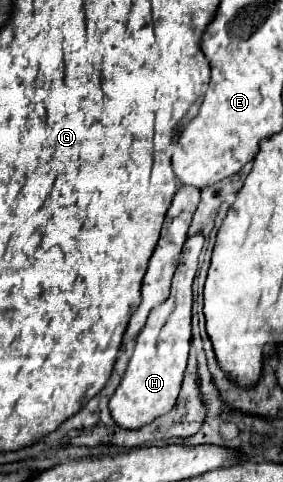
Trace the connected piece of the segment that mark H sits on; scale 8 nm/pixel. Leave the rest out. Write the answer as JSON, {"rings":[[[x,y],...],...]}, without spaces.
{"rings":[[[193,235],[185,241],[177,271],[171,281],[169,299],[159,305],[147,319],[147,325],[137,337],[135,351],[129,359],[127,373],[111,397],[109,409],[113,421],[121,429],[141,429],[153,423],[157,417],[169,413],[175,407],[175,399],[181,389],[183,373],[189,359],[191,343],[191,283],[197,273],[199,253],[203,247],[203,235]]]}

